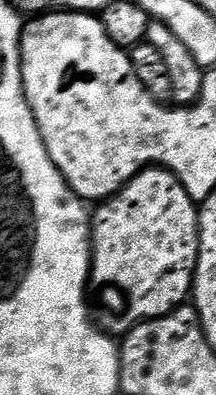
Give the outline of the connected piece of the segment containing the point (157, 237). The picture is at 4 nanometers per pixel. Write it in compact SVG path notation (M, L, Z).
M147 167L95 209L98 210L93 210L90 231L92 256L88 297L96 310L98 328L118 339L128 330L135 329L141 321L163 317L178 306L187 304L194 288L194 272L198 266L200 209L173 173L161 167Z

